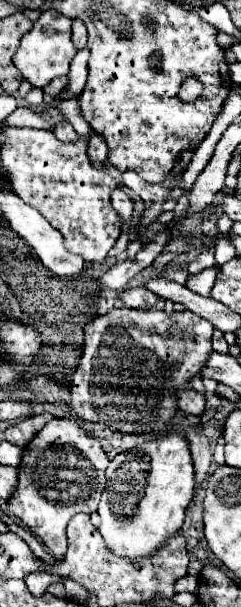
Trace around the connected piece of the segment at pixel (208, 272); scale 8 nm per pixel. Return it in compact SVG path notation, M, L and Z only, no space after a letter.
M211 267L211 269L205 269L201 271L199 275L187 279L187 287L199 295L209 295L211 289L213 289L213 283L215 283L215 275L217 275L217 269Z

